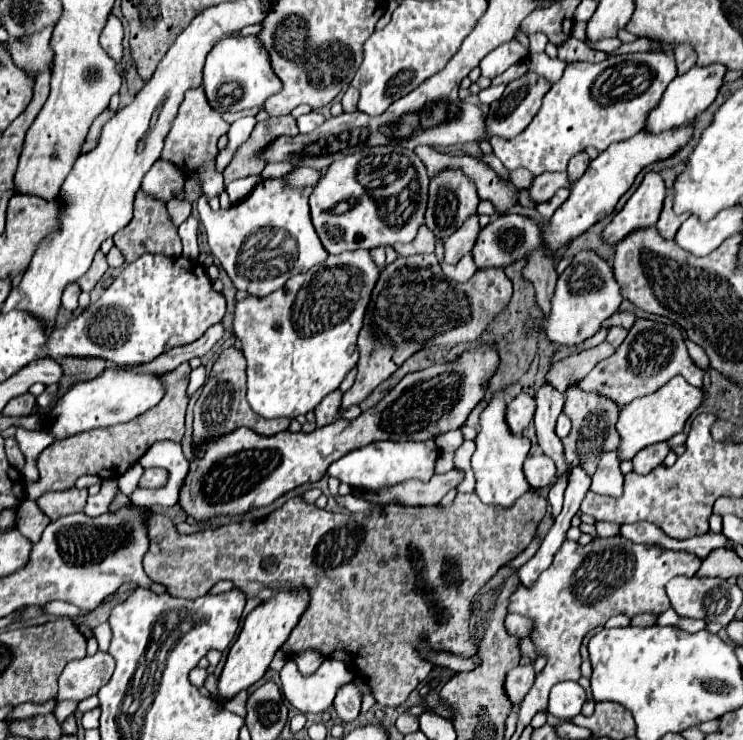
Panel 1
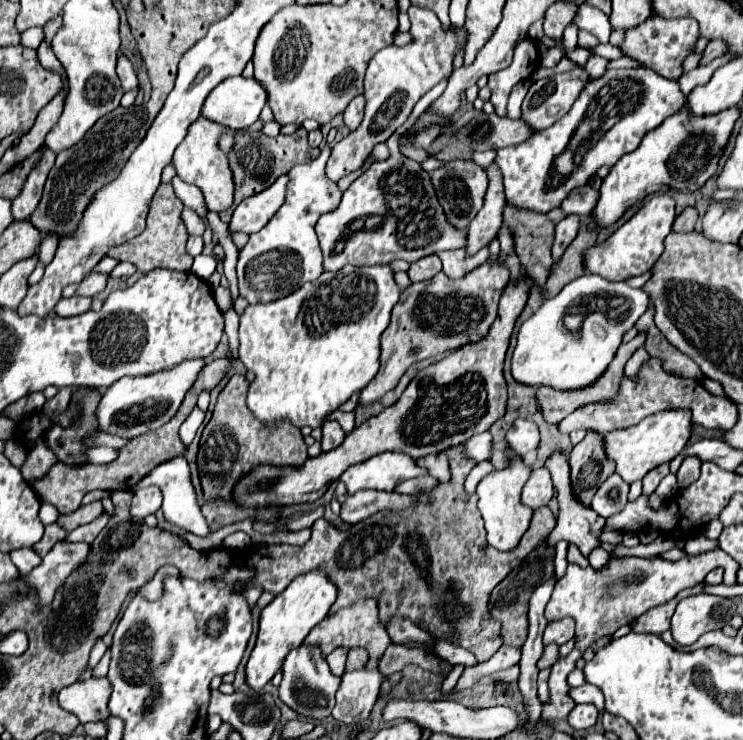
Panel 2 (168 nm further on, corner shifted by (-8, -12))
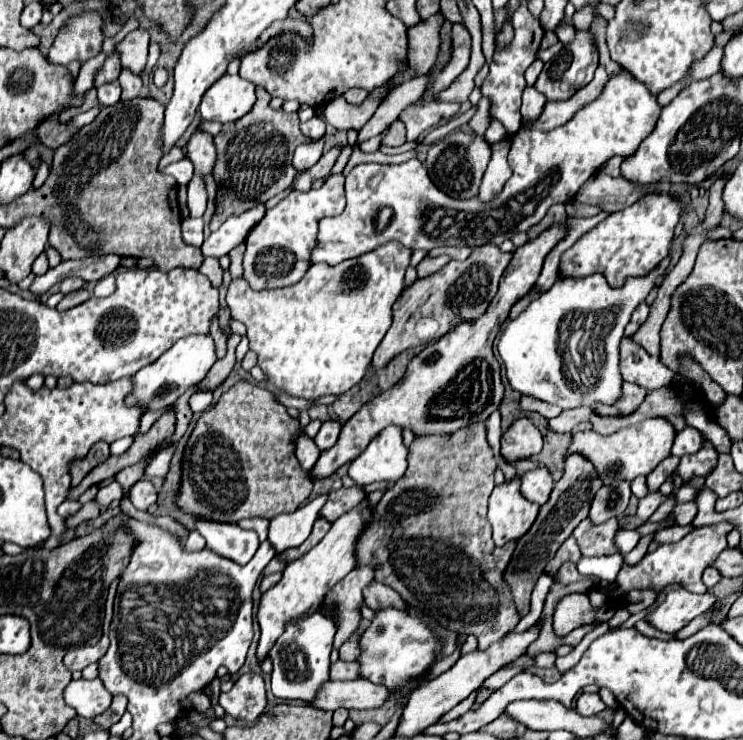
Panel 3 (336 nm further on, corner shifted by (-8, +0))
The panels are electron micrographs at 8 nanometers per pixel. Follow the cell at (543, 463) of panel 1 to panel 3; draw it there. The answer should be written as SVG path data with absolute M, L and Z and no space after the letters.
M538 468L538 470L526 472L520 478L520 494L526 500L536 502L540 506L548 500L550 492L552 492L552 486L554 486L552 474L546 468Z

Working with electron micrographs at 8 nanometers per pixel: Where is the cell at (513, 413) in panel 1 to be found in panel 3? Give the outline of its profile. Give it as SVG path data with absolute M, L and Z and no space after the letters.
M518 418L502 434L500 454L510 464L530 458L530 456L536 456L540 450L542 450L542 436L540 436L538 428L528 418Z

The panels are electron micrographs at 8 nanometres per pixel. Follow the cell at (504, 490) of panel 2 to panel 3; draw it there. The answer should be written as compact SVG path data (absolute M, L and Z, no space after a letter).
M518 478L494 488L488 504L488 520L492 524L492 540L496 546L522 538L534 524L540 505L528 502L520 494Z

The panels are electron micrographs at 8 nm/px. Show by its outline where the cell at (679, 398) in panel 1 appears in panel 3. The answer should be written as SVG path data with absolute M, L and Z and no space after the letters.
M648 418L642 424L634 424L634 428L622 428L608 436L602 436L594 430L584 430L584 432L576 430L572 432L572 442L568 446L566 456L570 454L586 456L586 460L594 464L596 474L604 486L614 482L616 478L632 482L636 476L648 476L656 468L656 464L670 454L674 436L676 430L664 418Z

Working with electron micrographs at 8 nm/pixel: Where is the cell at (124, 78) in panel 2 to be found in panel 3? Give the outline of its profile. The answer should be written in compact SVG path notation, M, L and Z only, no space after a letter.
M122 70L118 80L120 80L120 86L122 86L122 100L134 100L134 98L140 96L140 90L142 90L140 76L132 74L130 70Z

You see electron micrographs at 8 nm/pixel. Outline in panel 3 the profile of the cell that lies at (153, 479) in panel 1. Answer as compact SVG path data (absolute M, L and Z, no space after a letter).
M140 480L130 488L130 500L138 510L148 510L148 506L156 502L156 488L150 482Z

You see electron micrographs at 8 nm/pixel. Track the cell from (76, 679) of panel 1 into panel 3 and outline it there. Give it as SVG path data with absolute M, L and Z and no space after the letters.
M100 678L94 680L72 680L64 690L64 700L70 704L78 716L94 718L108 710L112 694L104 688Z

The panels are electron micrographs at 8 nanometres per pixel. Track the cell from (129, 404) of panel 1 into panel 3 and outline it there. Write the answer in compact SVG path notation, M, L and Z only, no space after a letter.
M194 334L178 340L168 352L164 352L156 362L144 366L134 376L134 394L128 398L130 404L142 404L146 410L162 410L166 406L172 406L186 390L188 386L200 382L206 372L216 362L216 350L214 340L210 334Z

